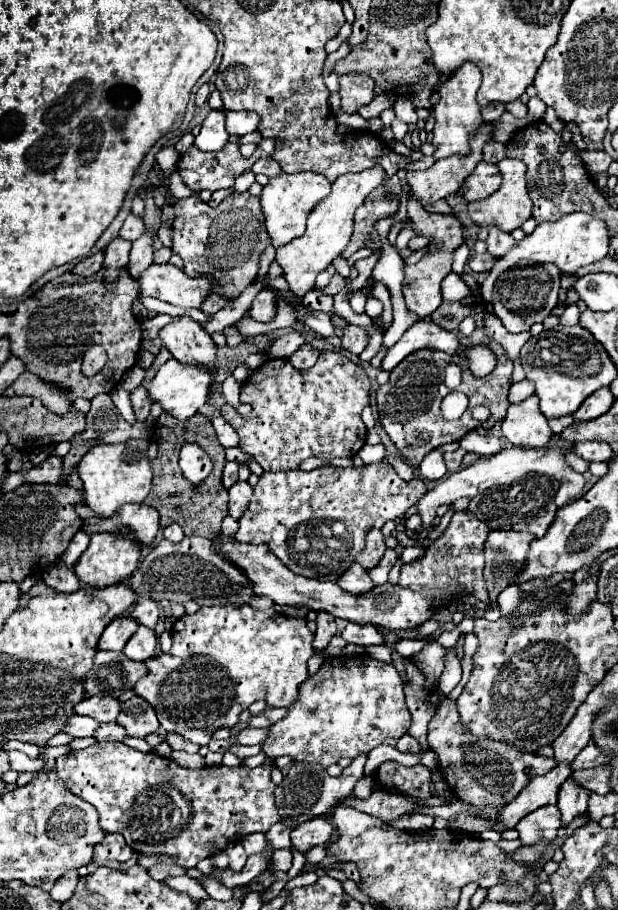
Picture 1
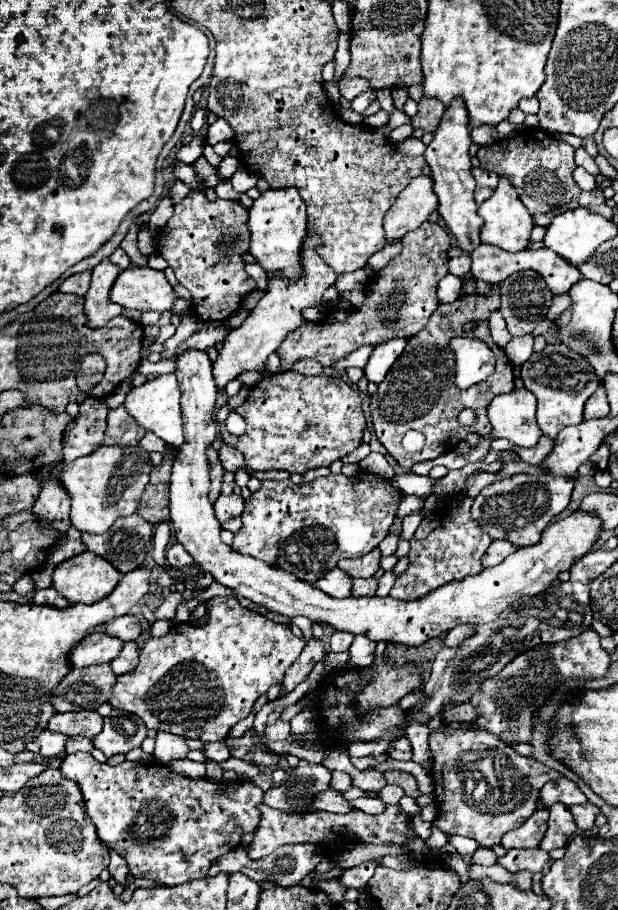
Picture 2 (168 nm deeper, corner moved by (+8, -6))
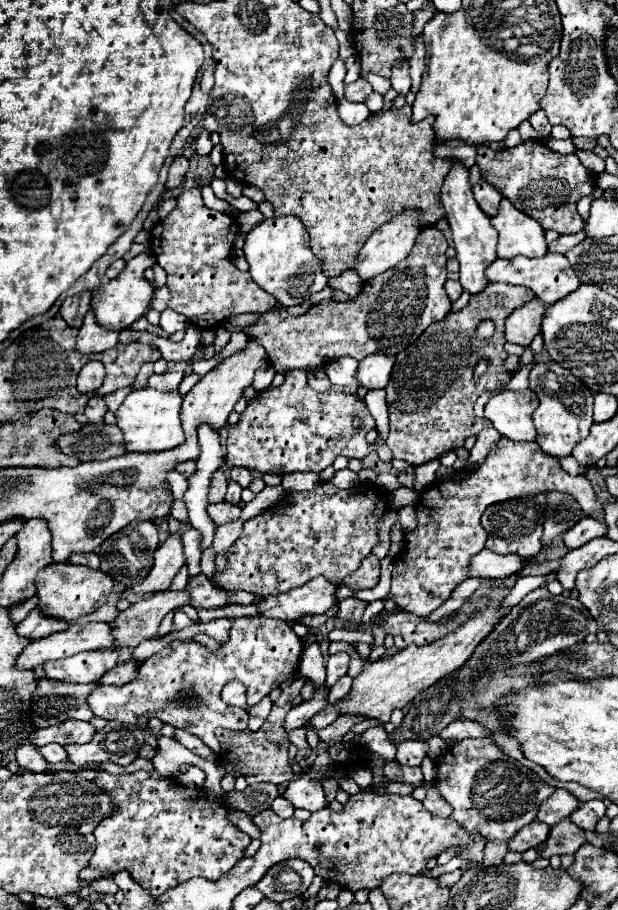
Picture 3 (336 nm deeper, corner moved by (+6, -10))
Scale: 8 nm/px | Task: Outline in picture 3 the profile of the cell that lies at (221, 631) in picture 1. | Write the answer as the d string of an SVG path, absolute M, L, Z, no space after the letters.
M256 616L228 620L232 624L230 640L224 642L216 652L208 650L196 640L174 640L170 646L156 652L140 666L136 680L124 686L94 688L92 696L88 698L94 716L118 720L122 724L136 724L140 718L158 718L164 724L198 736L214 752L220 752L216 728L248 728L248 712L244 708L222 702L222 688L232 680L240 680L246 686L248 704L258 704L298 670L304 650L302 638L298 638L292 626L284 620L262 616L260 620Z

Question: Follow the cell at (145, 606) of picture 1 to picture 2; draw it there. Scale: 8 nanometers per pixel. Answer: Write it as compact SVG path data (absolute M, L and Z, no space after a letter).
M126 614L126 616L118 616L114 620L108 620L104 624L104 632L108 636L114 636L114 638L120 638L122 642L128 642L128 640L136 640L140 636L140 622L136 616L132 614Z

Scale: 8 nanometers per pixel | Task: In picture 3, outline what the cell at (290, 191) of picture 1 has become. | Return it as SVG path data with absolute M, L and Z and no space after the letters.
M294 214L264 218L246 234L244 256L250 264L252 280L270 292L278 304L282 306L296 306L306 302L314 292L322 290L328 278L322 274L320 262L312 256L310 250L310 236L304 228L302 220Z

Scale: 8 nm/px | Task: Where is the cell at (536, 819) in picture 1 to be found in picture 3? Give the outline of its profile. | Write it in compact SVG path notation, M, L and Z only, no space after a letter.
M534 820L532 824L524 826L520 832L516 832L512 836L512 840L508 842L508 850L512 850L512 852L526 852L526 850L542 844L548 838L548 832L550 832L548 824Z

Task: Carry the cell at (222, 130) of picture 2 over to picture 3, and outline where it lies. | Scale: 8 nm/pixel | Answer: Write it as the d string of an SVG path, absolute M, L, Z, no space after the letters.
M200 130L196 138L196 154L208 154L212 150L212 140L208 138L208 130Z

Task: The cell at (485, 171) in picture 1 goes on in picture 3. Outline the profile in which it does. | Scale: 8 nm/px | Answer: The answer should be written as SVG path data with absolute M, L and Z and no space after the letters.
M480 180L478 184L474 184L472 192L474 192L474 198L476 198L478 206L484 210L484 214L494 216L498 212L498 204L500 204L502 196L488 180Z

